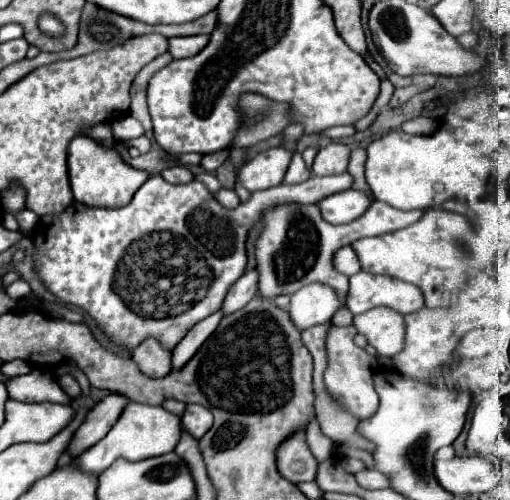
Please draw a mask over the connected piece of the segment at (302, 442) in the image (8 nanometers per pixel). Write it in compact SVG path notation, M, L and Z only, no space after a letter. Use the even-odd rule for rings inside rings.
M298 432L296 436L290 436L288 442L284 442L278 448L278 472L298 482L310 482L316 478L318 462L314 460L312 452L306 444L306 434Z

